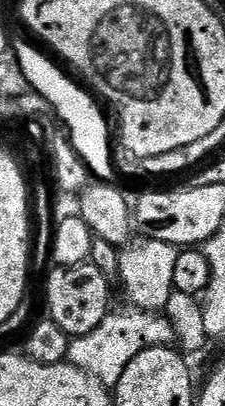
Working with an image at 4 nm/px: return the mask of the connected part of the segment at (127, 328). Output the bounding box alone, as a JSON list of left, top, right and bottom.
[68,290,207,390]

